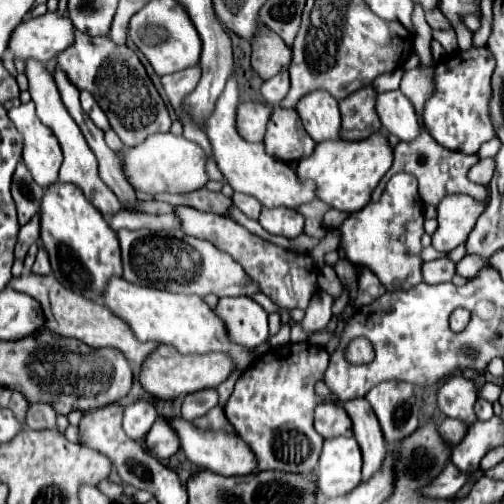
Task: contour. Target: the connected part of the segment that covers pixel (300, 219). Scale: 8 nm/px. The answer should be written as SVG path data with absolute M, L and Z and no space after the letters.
M263 207L259 215L259 223L265 231L273 235L283 235L293 239L303 233L305 217L295 209L287 209L287 207L273 207L273 209Z

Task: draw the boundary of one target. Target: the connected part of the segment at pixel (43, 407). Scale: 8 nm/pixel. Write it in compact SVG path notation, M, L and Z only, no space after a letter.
M29 403L25 425L29 429L53 429L57 425L57 411L47 403Z

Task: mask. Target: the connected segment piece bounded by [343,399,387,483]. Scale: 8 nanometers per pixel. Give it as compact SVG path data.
M353 399L343 403L343 409L353 421L353 437L363 453L363 483L369 481L383 465L387 445L379 427L379 421L365 399Z

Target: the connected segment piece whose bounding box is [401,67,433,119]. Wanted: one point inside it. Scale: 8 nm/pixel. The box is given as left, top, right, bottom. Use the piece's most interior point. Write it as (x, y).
(415, 84)

